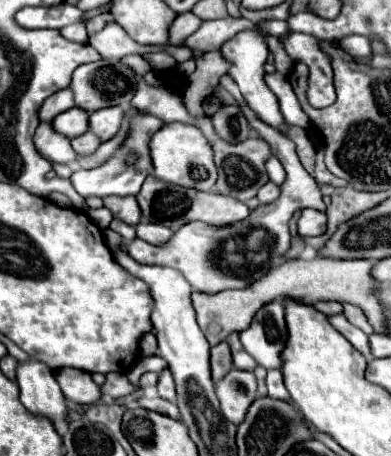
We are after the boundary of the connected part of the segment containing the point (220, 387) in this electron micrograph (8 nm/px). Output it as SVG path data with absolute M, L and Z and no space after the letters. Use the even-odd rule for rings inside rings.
M232 369L216 383L216 395L220 399L220 409L228 421L240 425L250 403L258 397L256 377L252 371Z

